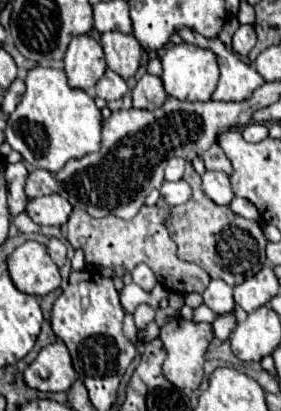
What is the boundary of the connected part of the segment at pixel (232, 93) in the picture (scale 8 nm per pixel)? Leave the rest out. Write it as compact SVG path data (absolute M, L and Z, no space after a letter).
M177 28L177 34L185 40L185 42L195 42L197 46L205 46L211 48L217 54L219 60L219 68L221 68L221 78L219 84L211 96L211 100L221 100L221 102L239 102L247 96L251 96L251 92L255 88L259 88L259 84L263 84L265 80L255 72L253 66L241 62L233 52L229 52L225 48L225 44L219 38L203 38L199 32L191 30L191 28Z

